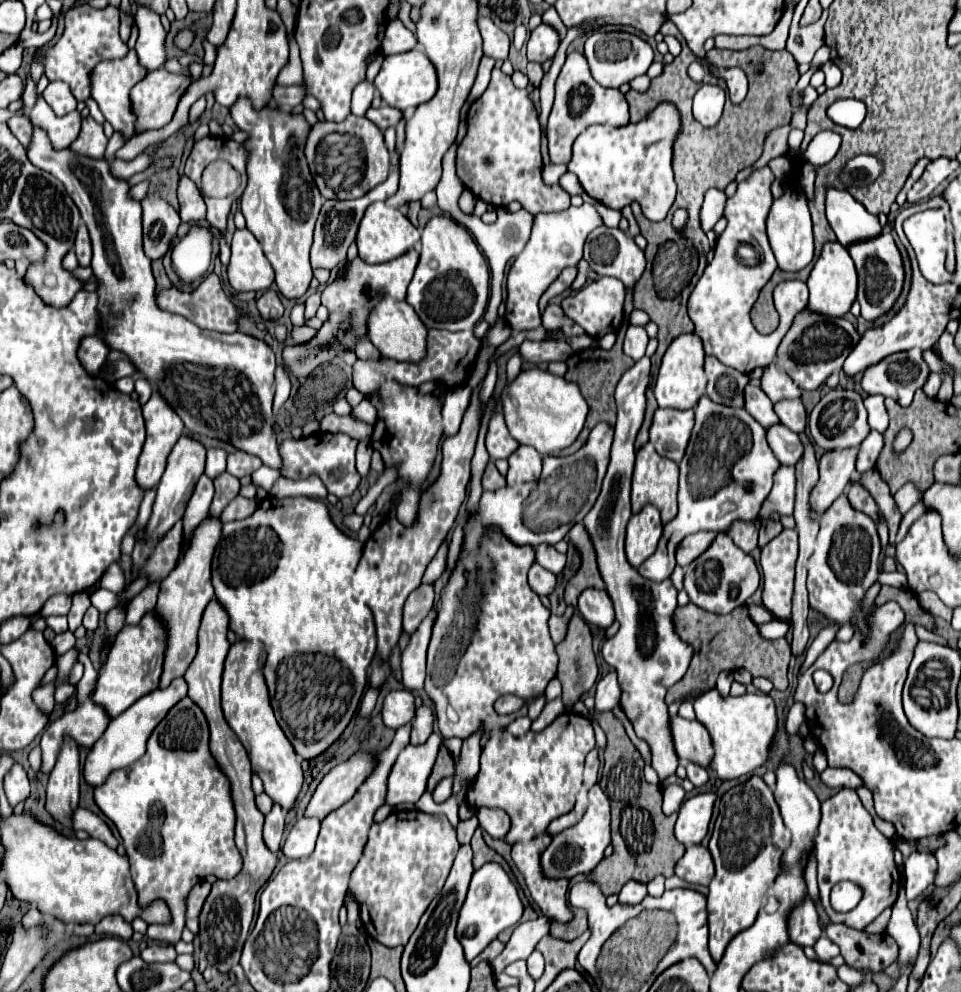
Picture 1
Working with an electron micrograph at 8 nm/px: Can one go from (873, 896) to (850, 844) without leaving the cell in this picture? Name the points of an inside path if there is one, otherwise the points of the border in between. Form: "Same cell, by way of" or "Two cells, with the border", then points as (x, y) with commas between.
Same cell, by way of (872, 884)

